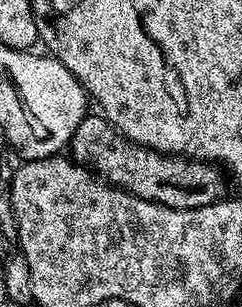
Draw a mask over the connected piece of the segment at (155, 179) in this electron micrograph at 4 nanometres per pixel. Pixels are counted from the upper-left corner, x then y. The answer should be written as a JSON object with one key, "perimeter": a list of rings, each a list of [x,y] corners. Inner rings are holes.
{"perimeter":[[[88,115],[82,120],[72,135],[68,153],[107,185],[115,185],[125,193],[164,207],[195,209],[201,205],[211,205],[225,196],[223,172],[212,163],[185,155],[158,153],[154,149],[137,145],[101,115]]]}

